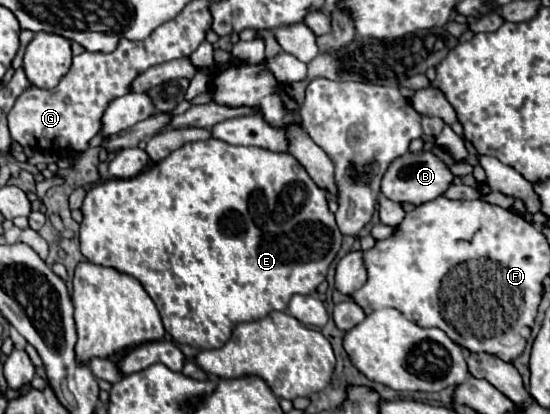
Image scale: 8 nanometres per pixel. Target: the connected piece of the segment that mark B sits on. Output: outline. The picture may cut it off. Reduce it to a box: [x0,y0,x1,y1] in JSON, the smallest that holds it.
[381,150,453,206]

